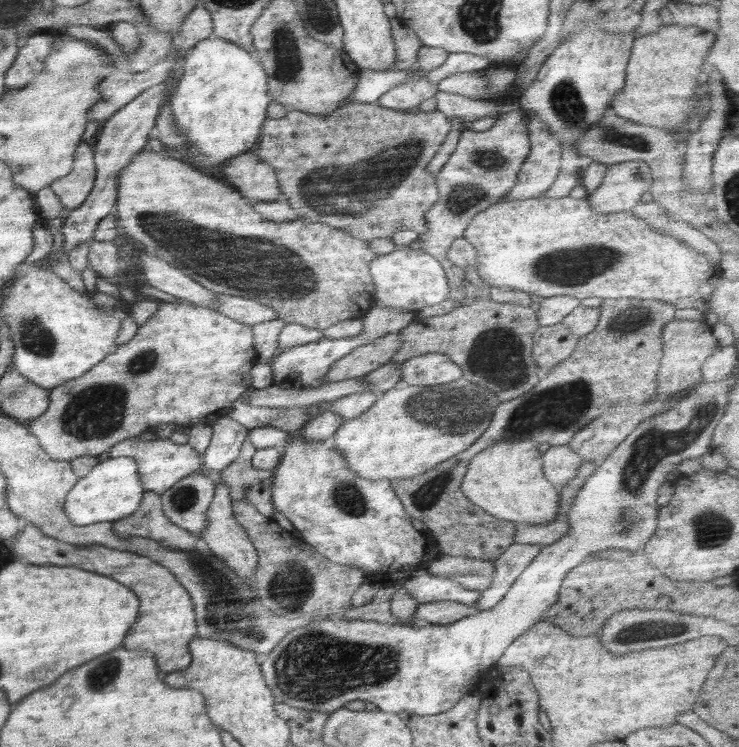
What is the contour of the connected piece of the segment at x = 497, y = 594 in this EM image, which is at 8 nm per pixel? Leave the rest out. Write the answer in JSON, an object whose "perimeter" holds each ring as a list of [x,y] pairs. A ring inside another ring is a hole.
{"perimeter":[[[512,543],[497,559],[495,559],[495,574],[492,584],[480,593],[476,601],[477,612],[494,608],[522,571],[536,558],[544,546],[538,544]]]}

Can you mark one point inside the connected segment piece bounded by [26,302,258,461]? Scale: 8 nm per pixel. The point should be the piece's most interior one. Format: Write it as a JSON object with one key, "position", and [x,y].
{"position":[188,364]}

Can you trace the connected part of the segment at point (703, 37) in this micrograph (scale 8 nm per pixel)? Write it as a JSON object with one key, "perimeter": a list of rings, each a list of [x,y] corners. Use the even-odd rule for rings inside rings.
{"perimeter":[[[664,24],[658,33],[635,37],[626,68],[626,84],[620,96],[614,96],[610,108],[622,118],[646,126],[678,128],[688,120],[692,106],[672,106],[666,100],[690,98],[698,86],[698,74],[708,56],[716,34],[698,26]]]}

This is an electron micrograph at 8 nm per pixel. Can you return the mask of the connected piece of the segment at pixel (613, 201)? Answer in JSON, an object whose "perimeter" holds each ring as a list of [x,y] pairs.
{"perimeter":[[[630,160],[609,165],[596,191],[586,198],[596,214],[630,212],[653,185],[654,175],[642,160]]]}

